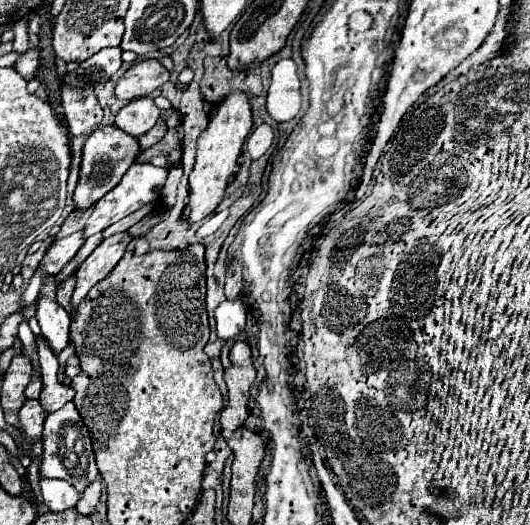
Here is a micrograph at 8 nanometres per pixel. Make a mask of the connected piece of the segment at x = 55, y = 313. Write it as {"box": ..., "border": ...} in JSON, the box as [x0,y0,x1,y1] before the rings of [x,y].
{"box":[36,290,70,354],"border":[[[52,290],[52,294],[44,294],[44,302],[40,302],[36,320],[40,322],[42,336],[50,344],[52,352],[60,354],[70,342],[68,338],[70,318],[68,318],[68,312],[60,304],[56,304],[54,296],[56,296],[56,290]]]}

